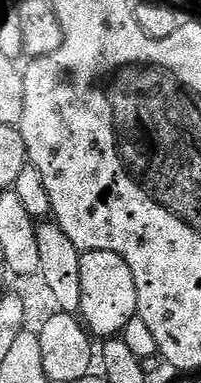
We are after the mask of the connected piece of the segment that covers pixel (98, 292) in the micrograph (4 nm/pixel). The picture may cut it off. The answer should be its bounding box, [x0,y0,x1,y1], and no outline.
[78,250,137,338]

